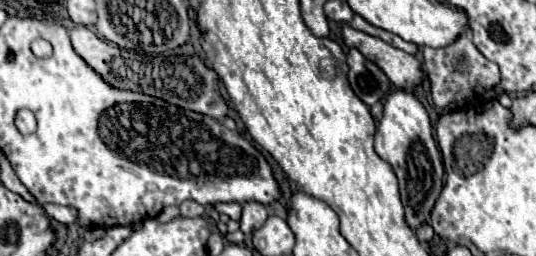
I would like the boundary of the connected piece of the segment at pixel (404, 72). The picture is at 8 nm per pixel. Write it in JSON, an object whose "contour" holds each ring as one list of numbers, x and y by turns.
{"contour":[[341,24,341,34,345,46,357,48,367,60,375,62,387,74,395,88,413,90,423,80,423,70,415,56,383,42,381,38,355,30,349,24]]}

